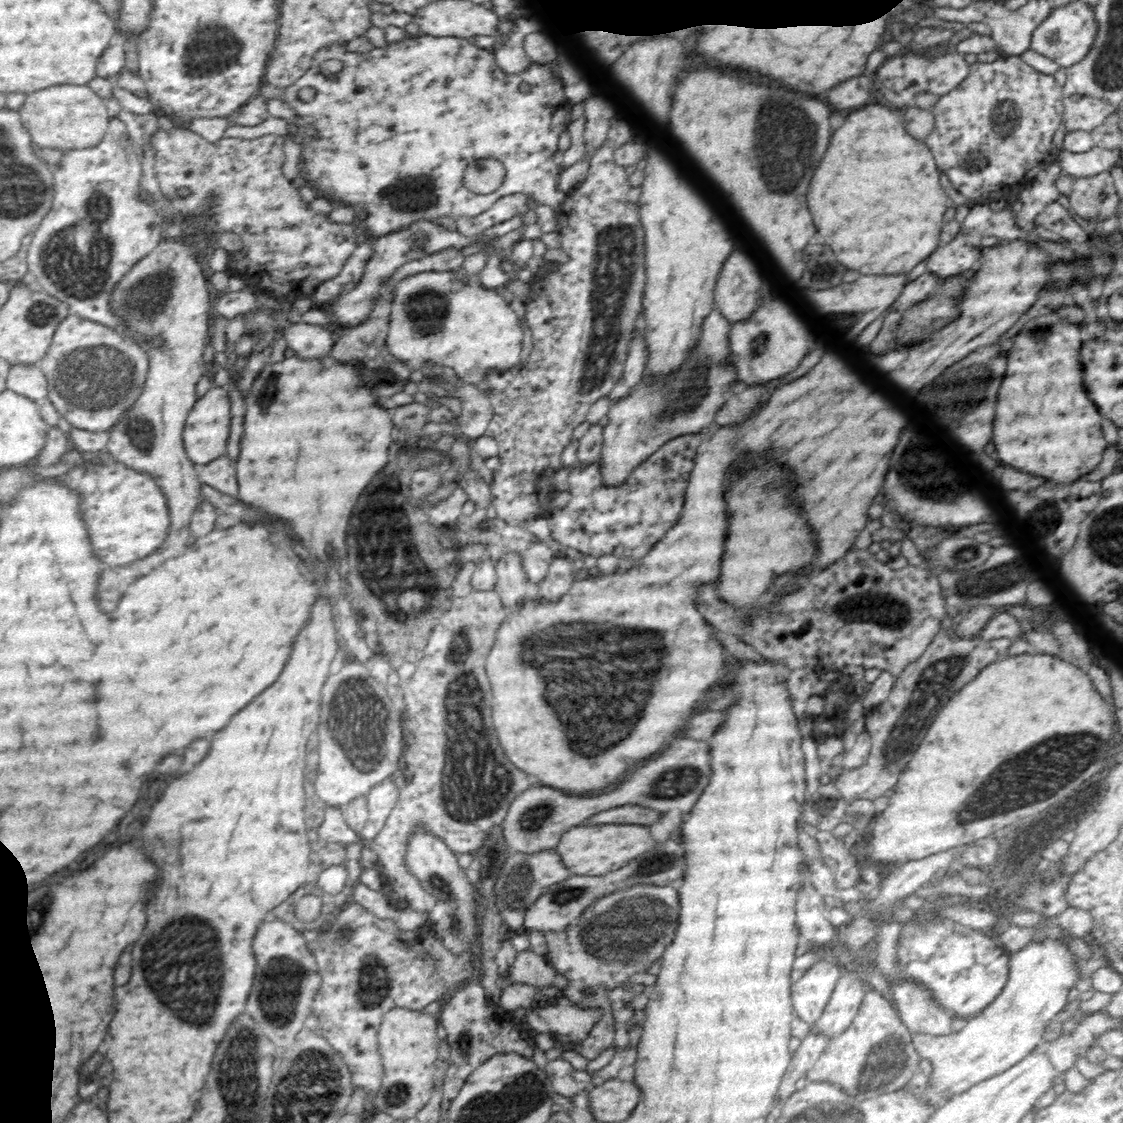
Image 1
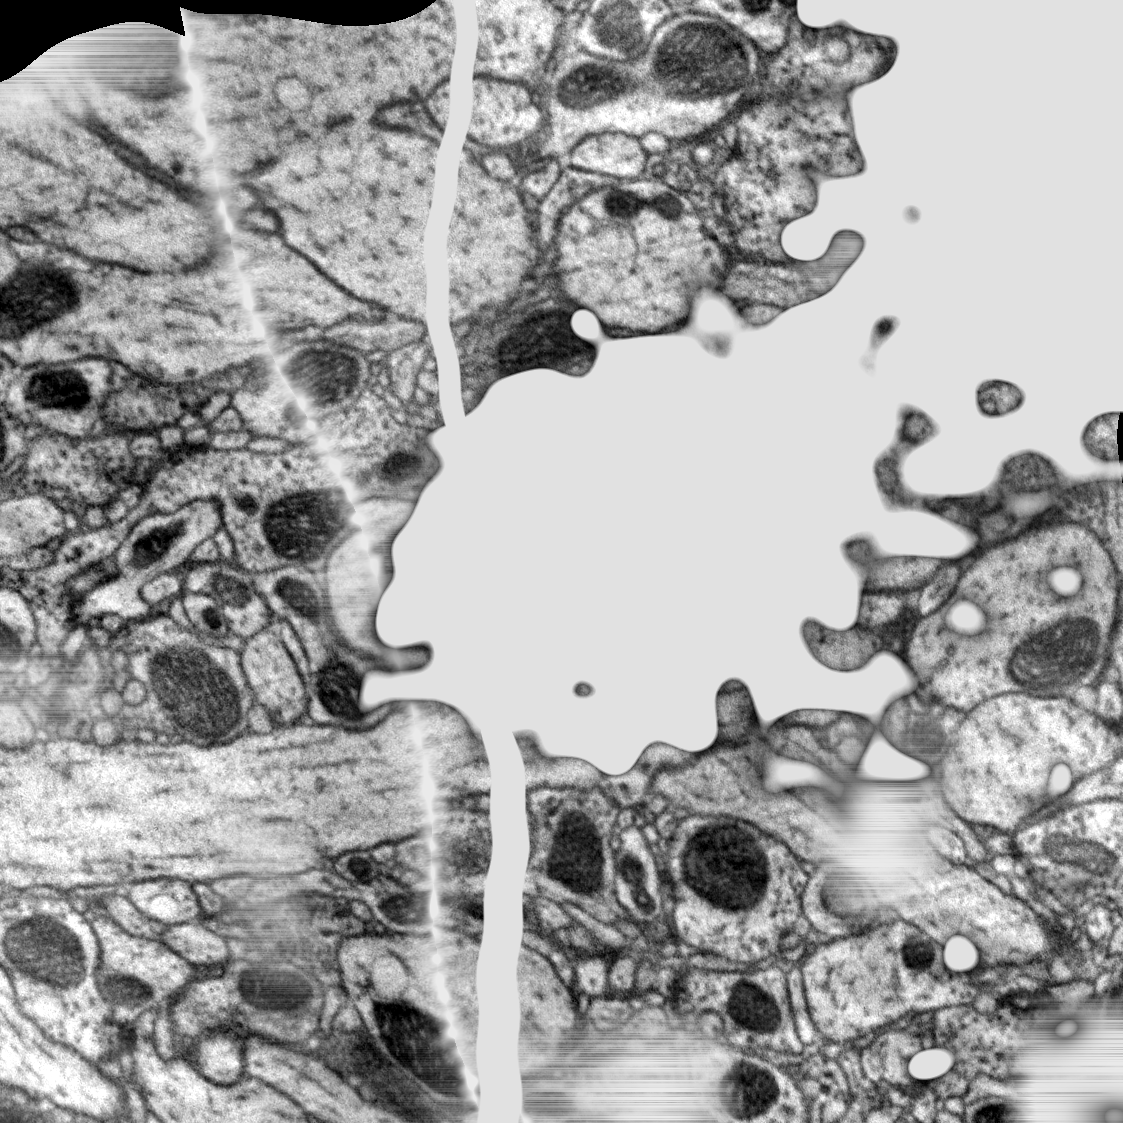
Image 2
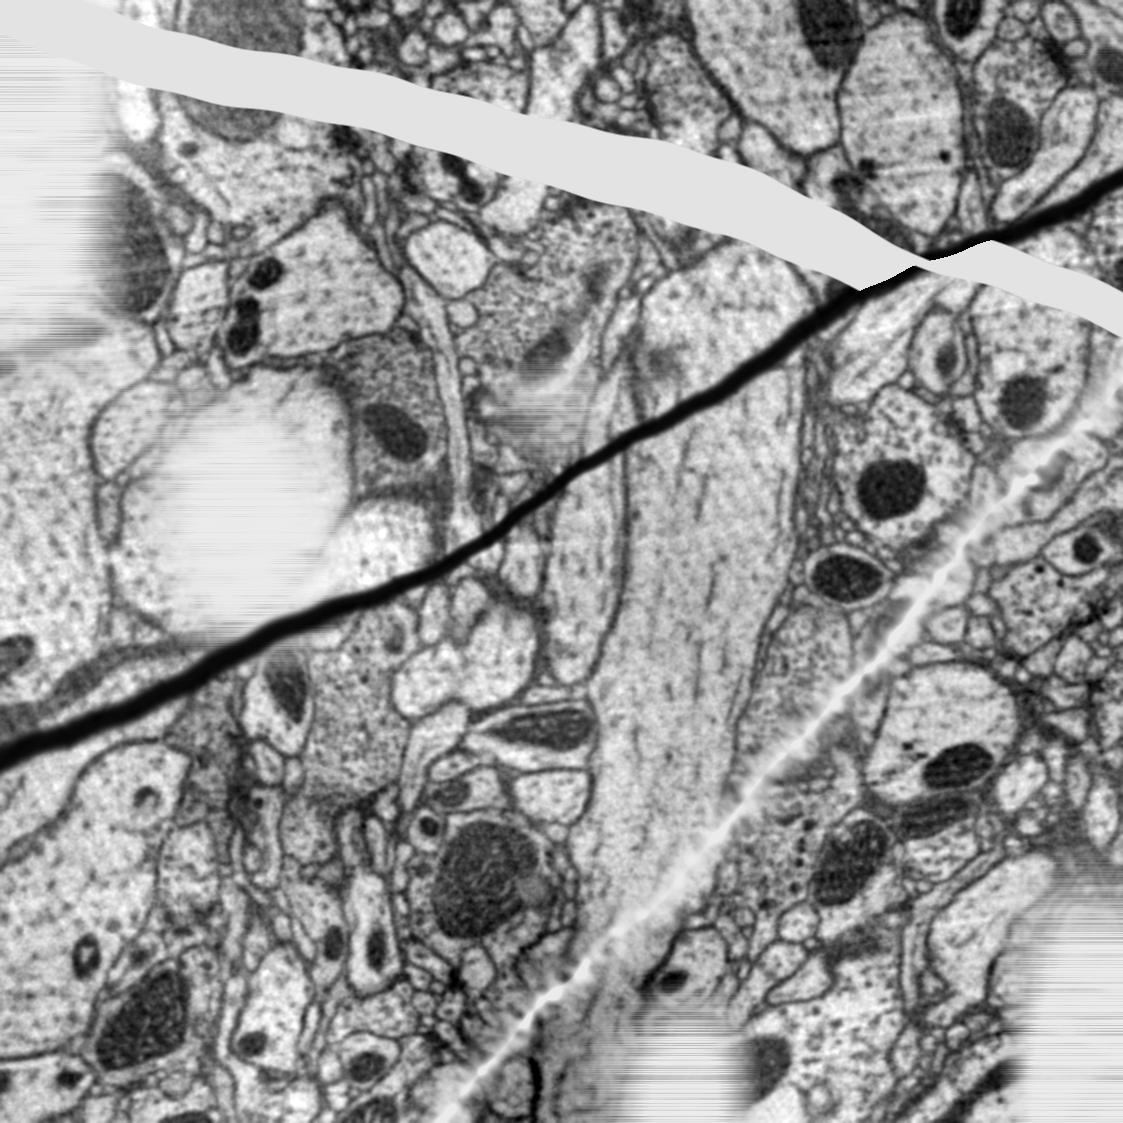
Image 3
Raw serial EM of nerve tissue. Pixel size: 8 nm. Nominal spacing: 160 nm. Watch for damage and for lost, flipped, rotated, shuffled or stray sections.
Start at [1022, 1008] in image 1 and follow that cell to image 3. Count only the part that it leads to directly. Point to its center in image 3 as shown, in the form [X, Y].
[968, 935]

